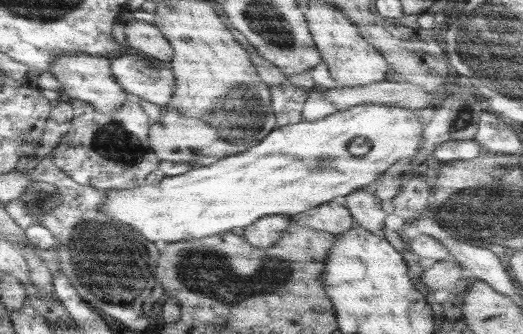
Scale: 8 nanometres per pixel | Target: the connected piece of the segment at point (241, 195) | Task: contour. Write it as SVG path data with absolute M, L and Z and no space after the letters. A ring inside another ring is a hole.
M360 104L348 111L335 111L318 121L302 121L274 129L268 141L264 137L252 151L224 157L176 177L165 177L158 185L143 183L132 189L108 191L101 212L136 229L152 243L241 232L261 217L291 216L364 189L394 163L414 155L422 143L420 137L421 119L412 111ZM356 137L372 143L368 154L354 157L348 152L348 143Z

